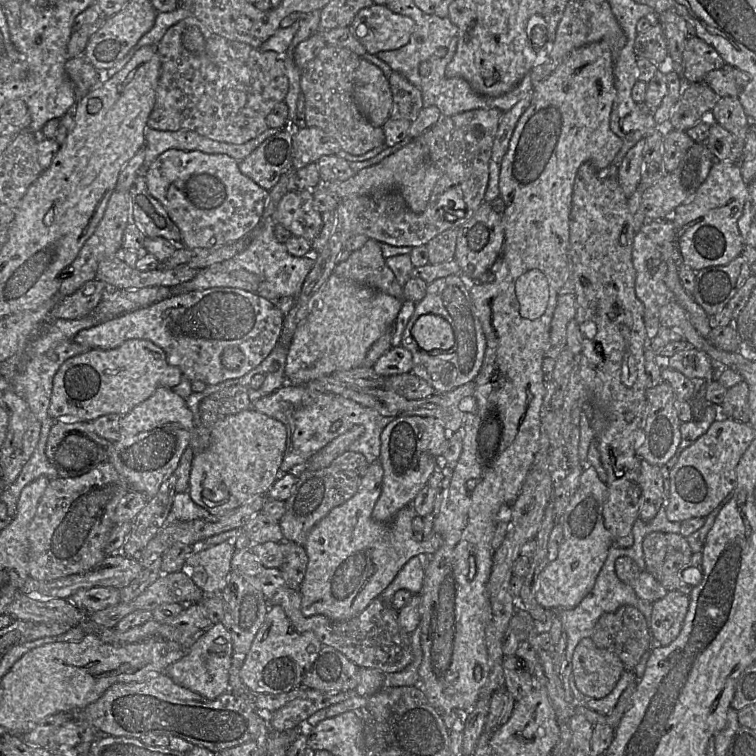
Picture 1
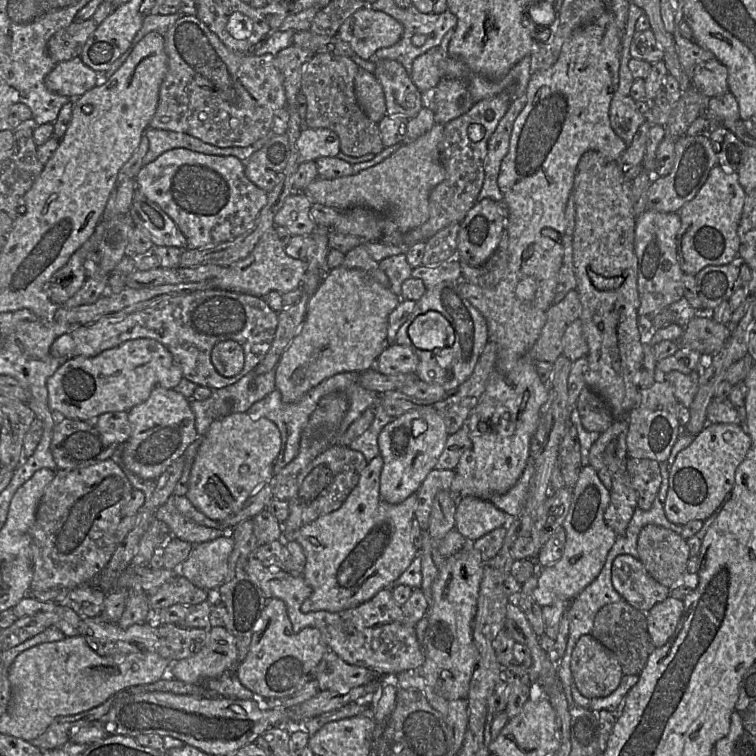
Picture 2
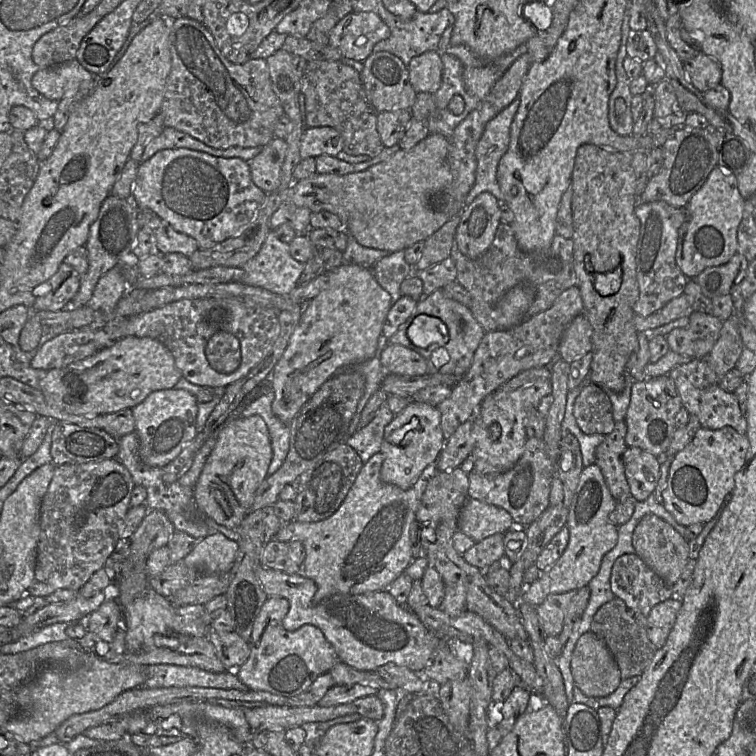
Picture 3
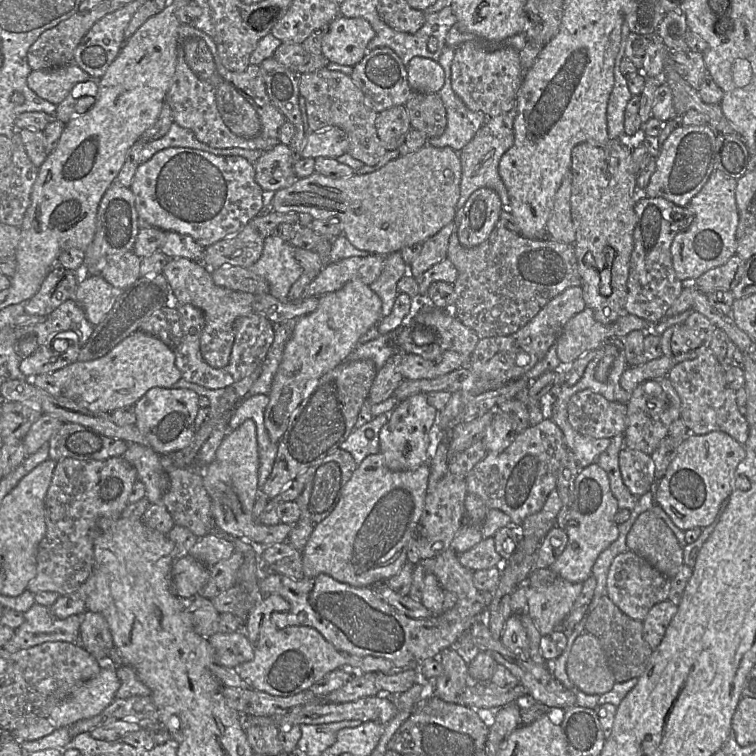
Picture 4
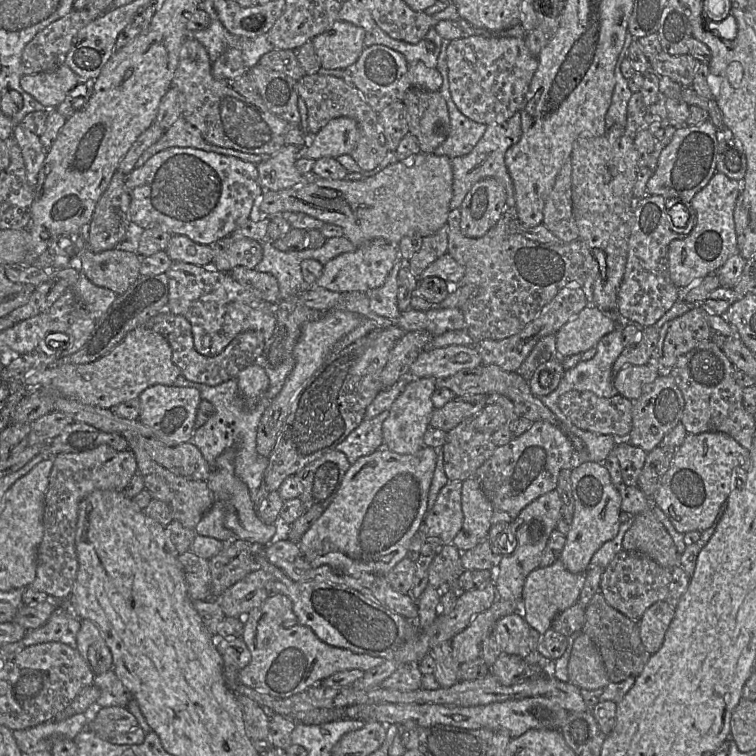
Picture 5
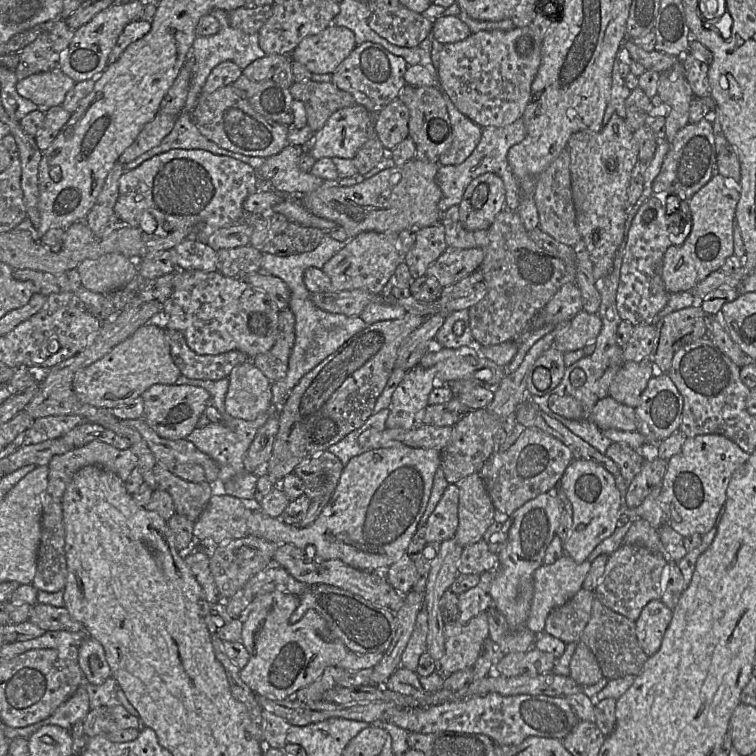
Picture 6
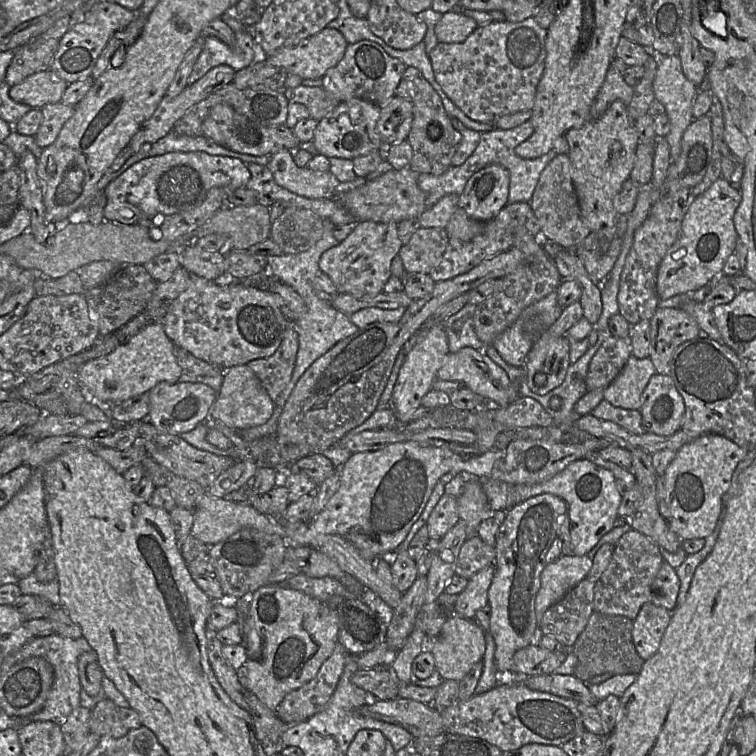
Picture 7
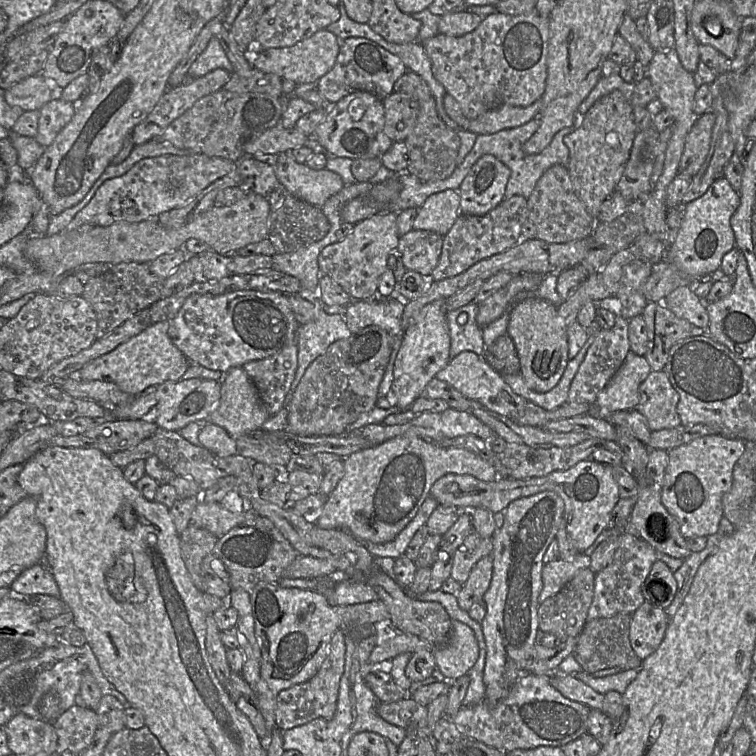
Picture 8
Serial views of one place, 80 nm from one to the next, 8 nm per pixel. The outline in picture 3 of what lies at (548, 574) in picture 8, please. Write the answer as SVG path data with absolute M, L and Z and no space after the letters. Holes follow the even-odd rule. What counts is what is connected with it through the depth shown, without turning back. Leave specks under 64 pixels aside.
M578 590L565 593L550 594L536 606L536 611L546 636L556 636L561 633L567 608Z

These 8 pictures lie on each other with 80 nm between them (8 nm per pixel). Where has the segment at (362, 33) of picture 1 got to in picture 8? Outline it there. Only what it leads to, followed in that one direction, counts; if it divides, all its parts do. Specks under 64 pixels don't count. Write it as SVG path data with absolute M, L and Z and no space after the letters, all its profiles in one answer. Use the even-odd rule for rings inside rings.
M327 29L319 30L312 36L297 42L293 46L282 48L264 48L252 67L265 73L273 73L282 79L298 84L315 83L335 64L340 48L340 39Z

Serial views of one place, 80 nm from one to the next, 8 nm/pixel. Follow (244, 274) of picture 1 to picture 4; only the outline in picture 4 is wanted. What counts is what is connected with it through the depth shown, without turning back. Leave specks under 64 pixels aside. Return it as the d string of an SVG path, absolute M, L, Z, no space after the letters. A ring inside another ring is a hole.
M278 236L264 238L264 248L260 259L248 269L264 277L270 286L270 293L281 301L287 301L292 285L304 273L302 266L295 258L295 247Z

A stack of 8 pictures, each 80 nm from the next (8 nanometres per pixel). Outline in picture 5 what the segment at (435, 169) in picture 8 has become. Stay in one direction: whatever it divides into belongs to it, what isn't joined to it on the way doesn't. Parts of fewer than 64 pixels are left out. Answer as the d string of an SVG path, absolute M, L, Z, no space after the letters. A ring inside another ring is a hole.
M411 86L402 99L407 110L409 134L413 135L423 153L433 153L449 136L450 117L445 99L439 91L427 91Z

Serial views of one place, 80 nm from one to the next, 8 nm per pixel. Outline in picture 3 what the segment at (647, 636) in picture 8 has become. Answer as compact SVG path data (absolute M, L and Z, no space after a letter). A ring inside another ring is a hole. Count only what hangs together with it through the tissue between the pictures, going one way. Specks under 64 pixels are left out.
M669 598L651 609L647 616L646 631L656 649L665 645L681 606L681 601Z

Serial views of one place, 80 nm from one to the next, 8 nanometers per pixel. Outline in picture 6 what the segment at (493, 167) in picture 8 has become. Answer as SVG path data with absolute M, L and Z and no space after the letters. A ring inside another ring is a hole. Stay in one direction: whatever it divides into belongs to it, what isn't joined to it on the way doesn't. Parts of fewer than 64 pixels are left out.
M485 173L470 182L459 204L462 226L469 231L489 228L505 208L506 190L495 173Z

